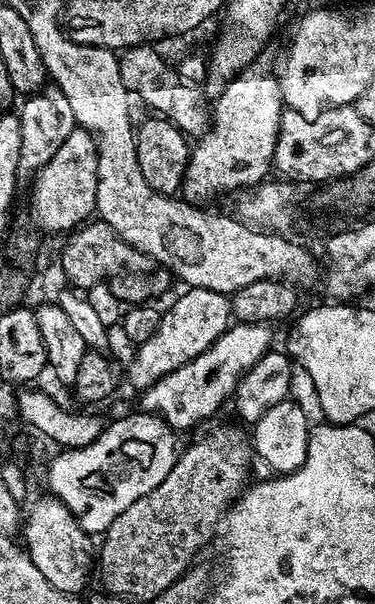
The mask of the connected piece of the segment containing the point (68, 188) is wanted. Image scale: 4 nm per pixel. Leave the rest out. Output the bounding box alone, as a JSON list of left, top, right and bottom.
[33,128,97,232]

